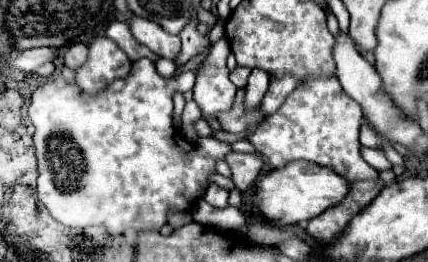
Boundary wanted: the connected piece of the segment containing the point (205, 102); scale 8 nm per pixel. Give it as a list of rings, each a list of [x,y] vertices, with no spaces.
[[[226,37],[212,45],[212,51],[196,71],[196,85],[194,85],[194,101],[200,105],[202,115],[216,115],[220,111],[228,111],[234,103],[236,87],[228,79],[226,57],[230,53],[230,45]]]

